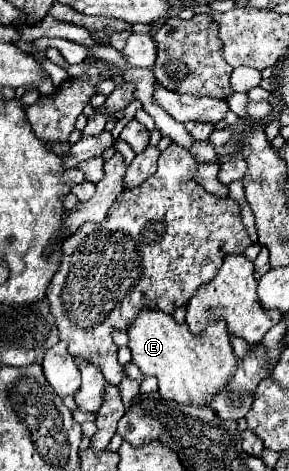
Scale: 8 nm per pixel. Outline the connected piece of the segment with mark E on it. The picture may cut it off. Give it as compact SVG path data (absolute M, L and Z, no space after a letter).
M141 310L129 324L127 336L133 362L145 376L155 376L159 380L159 394L165 400L207 406L213 394L221 392L237 370L237 356L229 344L223 318L209 322L205 332L191 334L189 326L185 322L175 322L171 314L161 310Z

